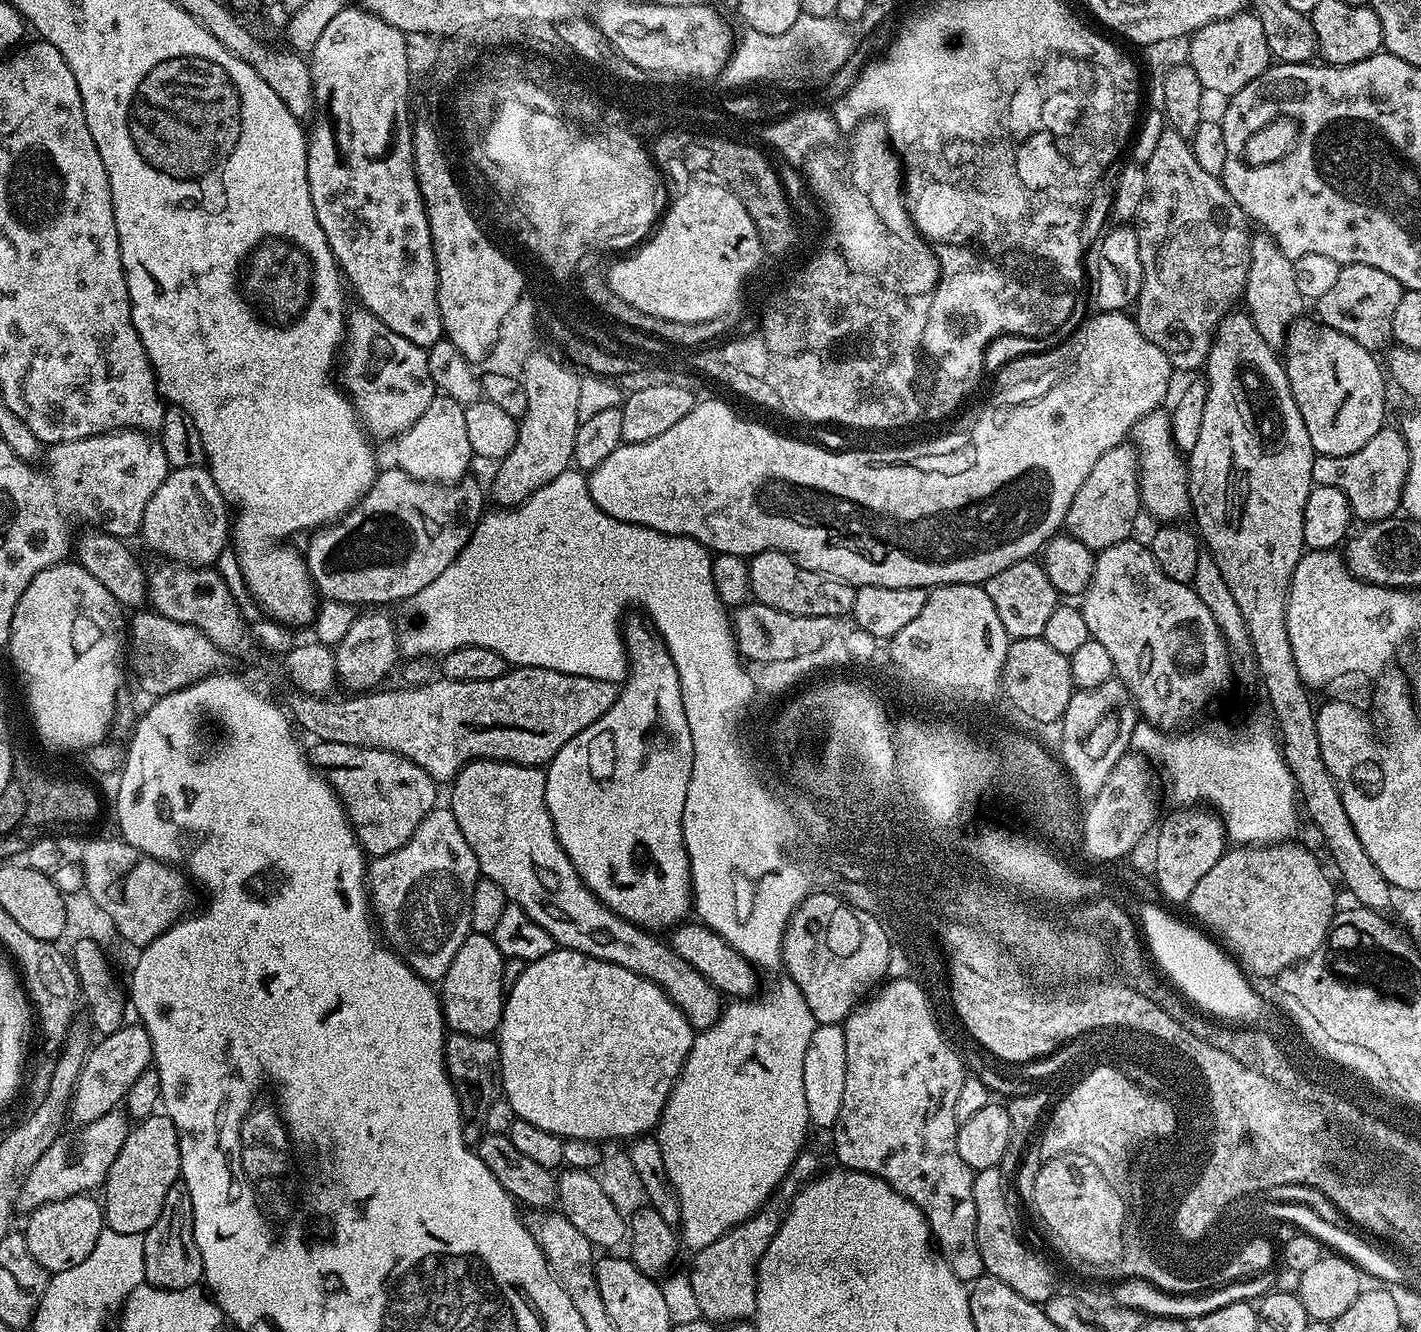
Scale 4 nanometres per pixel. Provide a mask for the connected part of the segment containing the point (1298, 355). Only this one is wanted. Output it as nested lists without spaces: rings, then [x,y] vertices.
[[[1301,318],[1295,320],[1288,328],[1288,337],[1284,340],[1282,349],[1282,359],[1284,361],[1284,369],[1288,375],[1290,382],[1290,390],[1294,394],[1294,402],[1298,402],[1298,410],[1302,414],[1302,422],[1306,422],[1306,434],[1310,434],[1310,442],[1312,443],[1312,451],[1321,456],[1345,456],[1346,454],[1354,454],[1354,450],[1362,450],[1362,446],[1366,446],[1366,442],[1370,442],[1370,438],[1374,438],[1374,434],[1378,434],[1380,429],[1385,427],[1384,420],[1384,380],[1386,384],[1386,372],[1380,364],[1375,360],[1373,353],[1369,349],[1363,348],[1358,342],[1354,342],[1354,338],[1350,338],[1346,334],[1342,334],[1338,330],[1334,330],[1330,326],[1326,326],[1319,318]]]

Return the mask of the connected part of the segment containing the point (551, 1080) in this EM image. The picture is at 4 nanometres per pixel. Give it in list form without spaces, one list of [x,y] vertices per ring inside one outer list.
[[[556,946],[550,954],[531,961],[522,978],[518,978],[518,982],[514,982],[514,986],[507,989],[504,997],[504,1013],[498,1029],[502,1096],[510,1102],[517,1118],[531,1122],[555,1136],[563,1136],[565,1140],[628,1142],[637,1136],[651,1133],[659,1124],[660,1116],[670,1098],[670,1090],[676,1085],[682,1066],[690,1054],[693,1039],[694,1029],[686,1014],[682,1014],[682,1010],[655,982],[647,980],[642,974],[634,974],[634,970],[626,970],[626,966],[602,962],[598,958],[590,958],[586,954],[578,954],[569,948]]]

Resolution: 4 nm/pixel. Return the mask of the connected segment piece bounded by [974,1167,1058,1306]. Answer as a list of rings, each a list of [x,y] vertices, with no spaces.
[[[1000,1168],[975,1173],[976,1241],[982,1254],[985,1273],[1006,1282],[1006,1286],[1022,1294],[1022,1298],[1043,1306],[1058,1291],[1058,1284],[1052,1277],[1051,1270],[1024,1245],[1024,1240],[1020,1237],[1020,1212],[1016,1209],[1016,1204],[1018,1205],[1017,1189]]]

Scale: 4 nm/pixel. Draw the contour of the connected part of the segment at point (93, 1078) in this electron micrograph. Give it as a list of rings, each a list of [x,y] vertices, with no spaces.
[[[125,1026],[114,1034],[97,1039],[97,1044],[91,1045],[90,1051],[84,1057],[82,1074],[74,1086],[74,1094],[70,1105],[70,1120],[83,1126],[105,1116],[113,1111],[120,1099],[131,1093],[134,1082],[146,1071],[153,1067],[152,1043],[150,1034],[143,1026]]]

